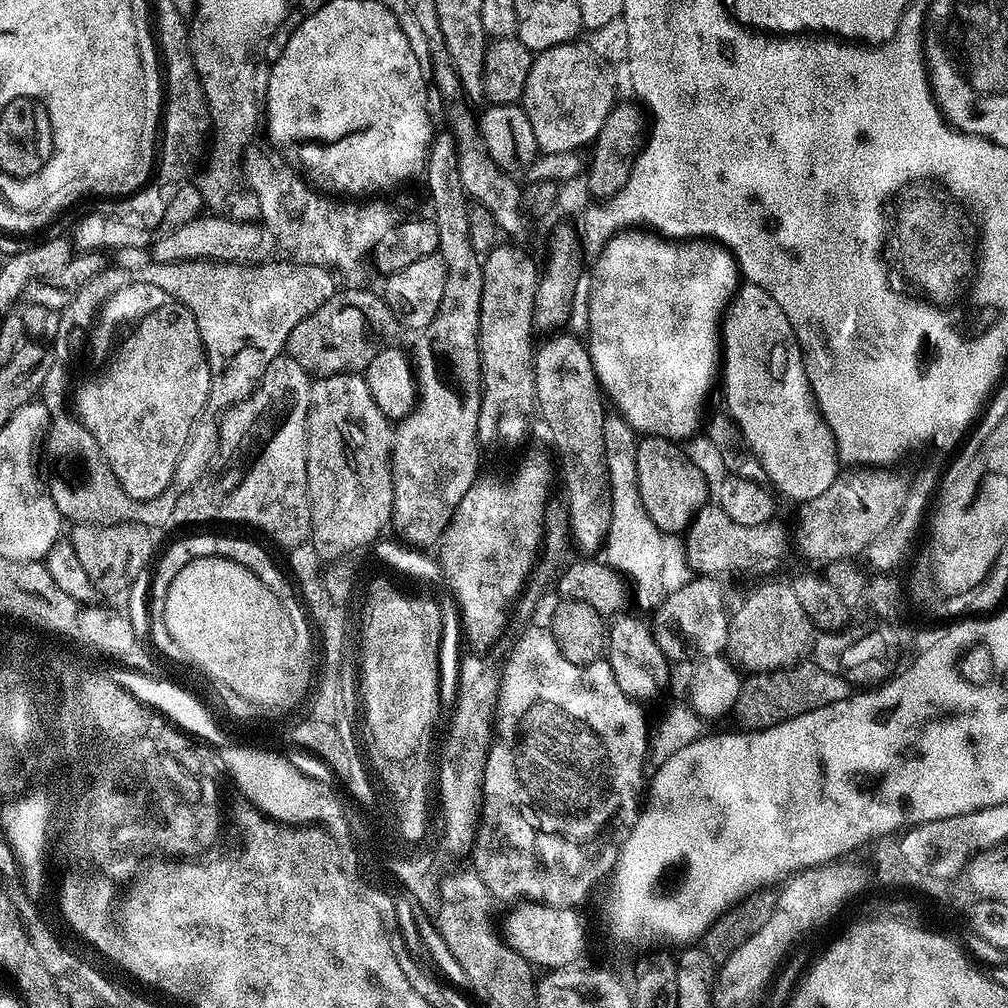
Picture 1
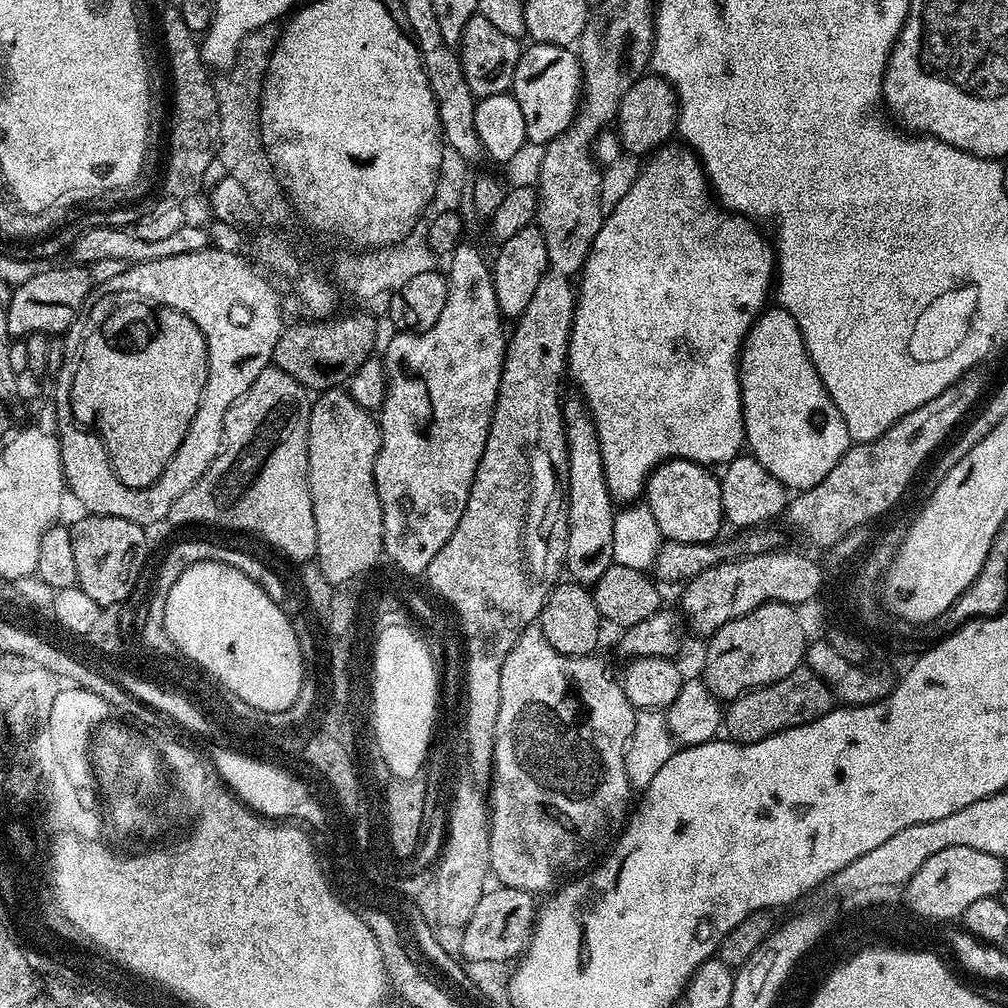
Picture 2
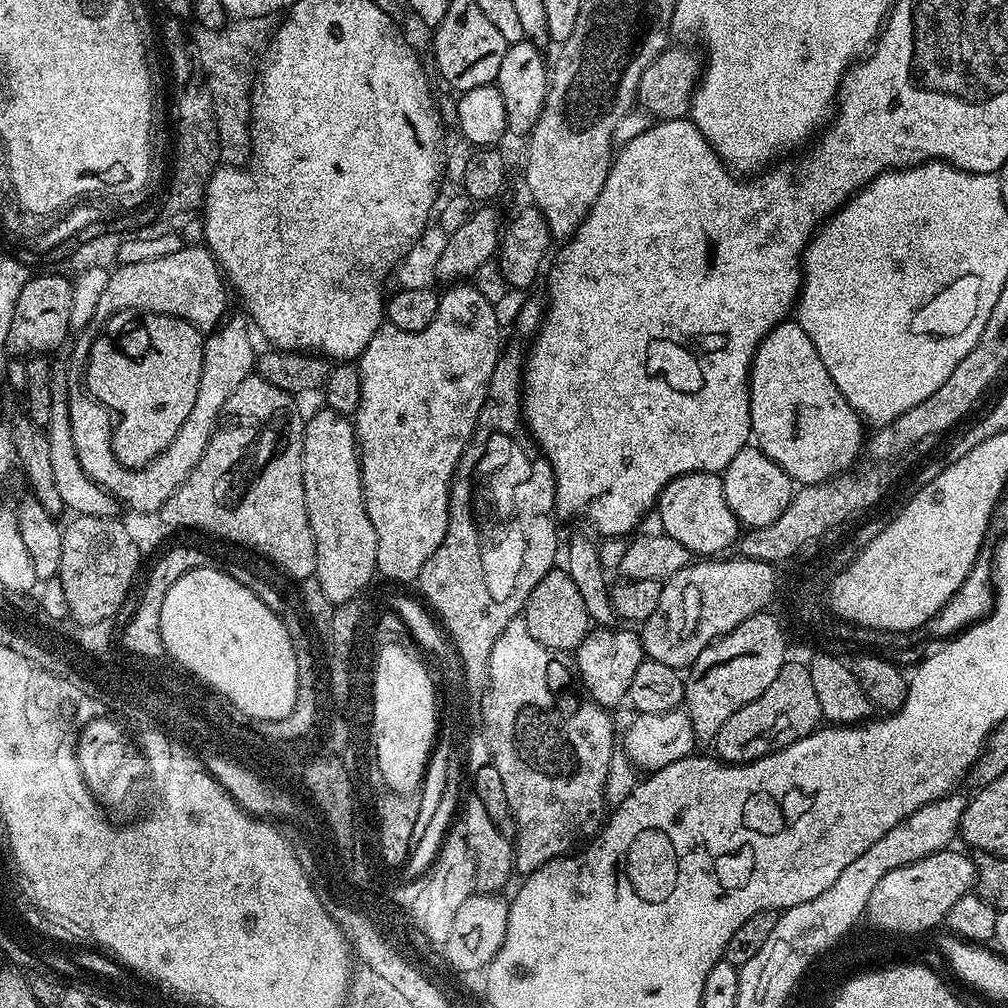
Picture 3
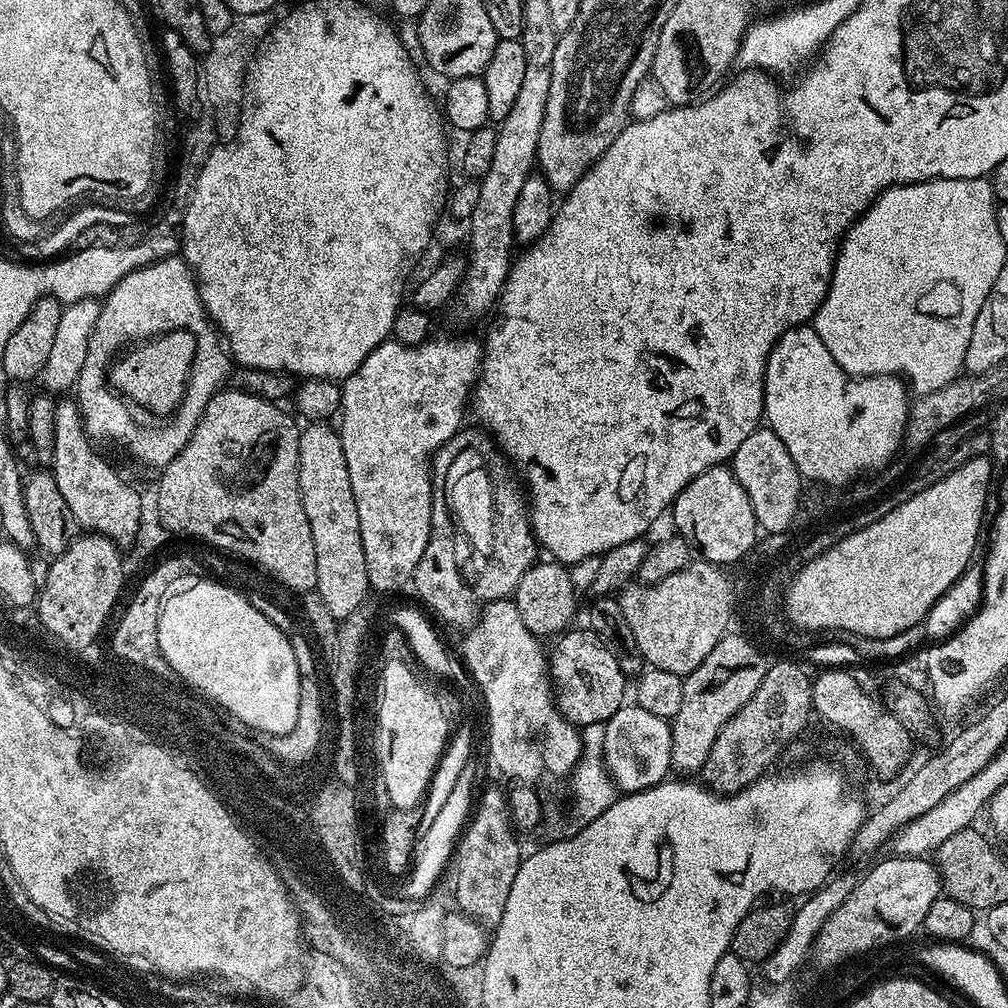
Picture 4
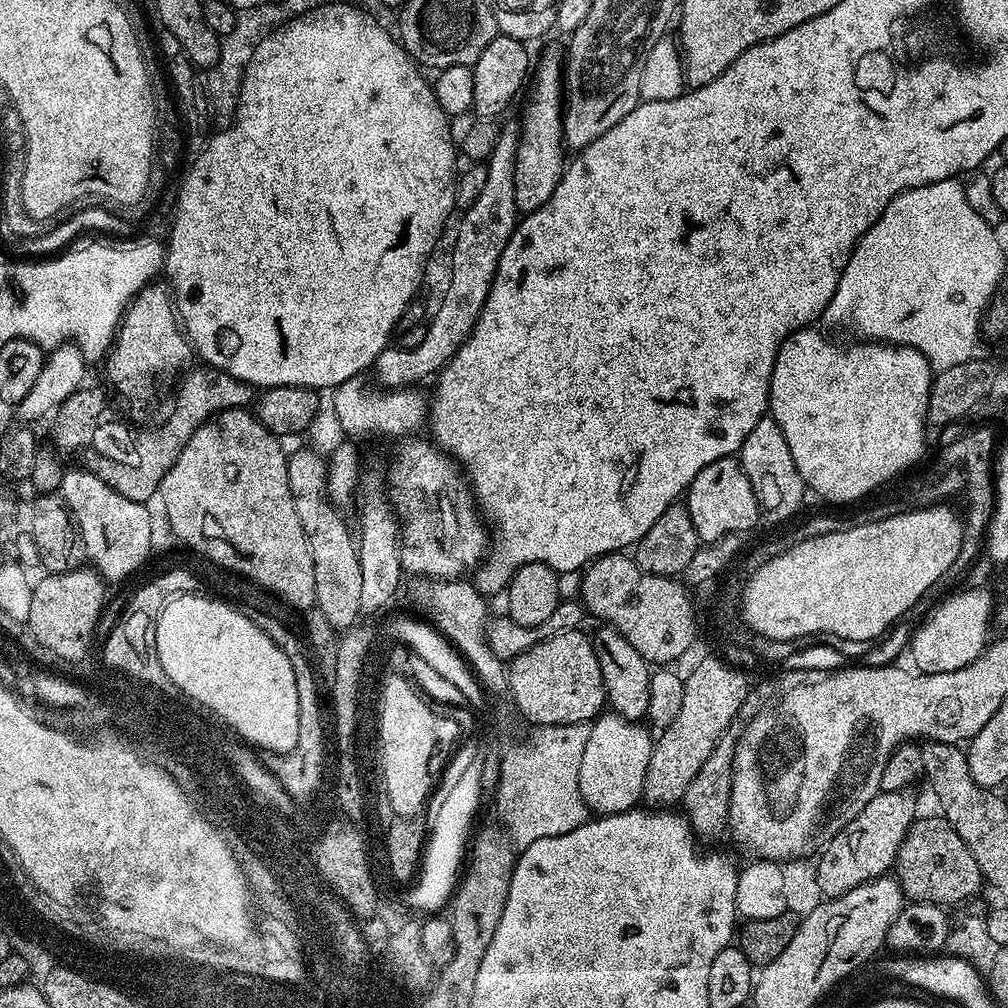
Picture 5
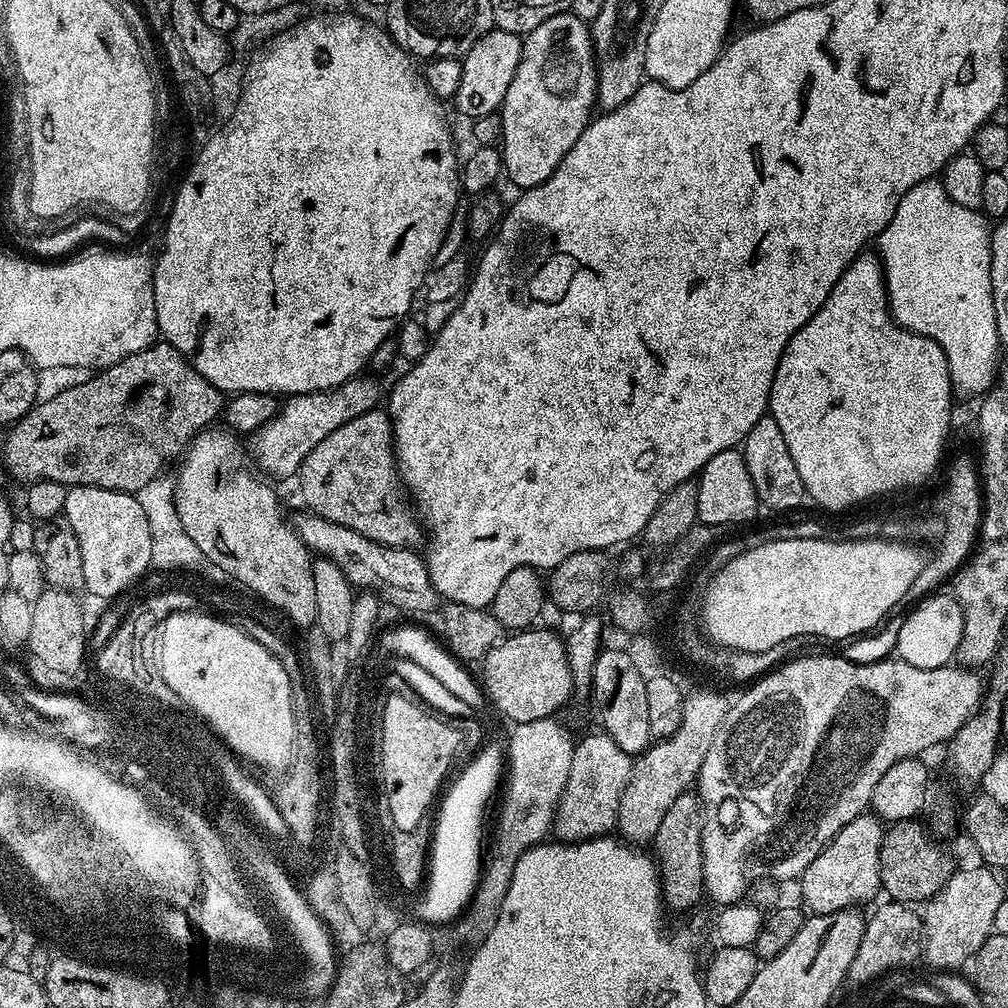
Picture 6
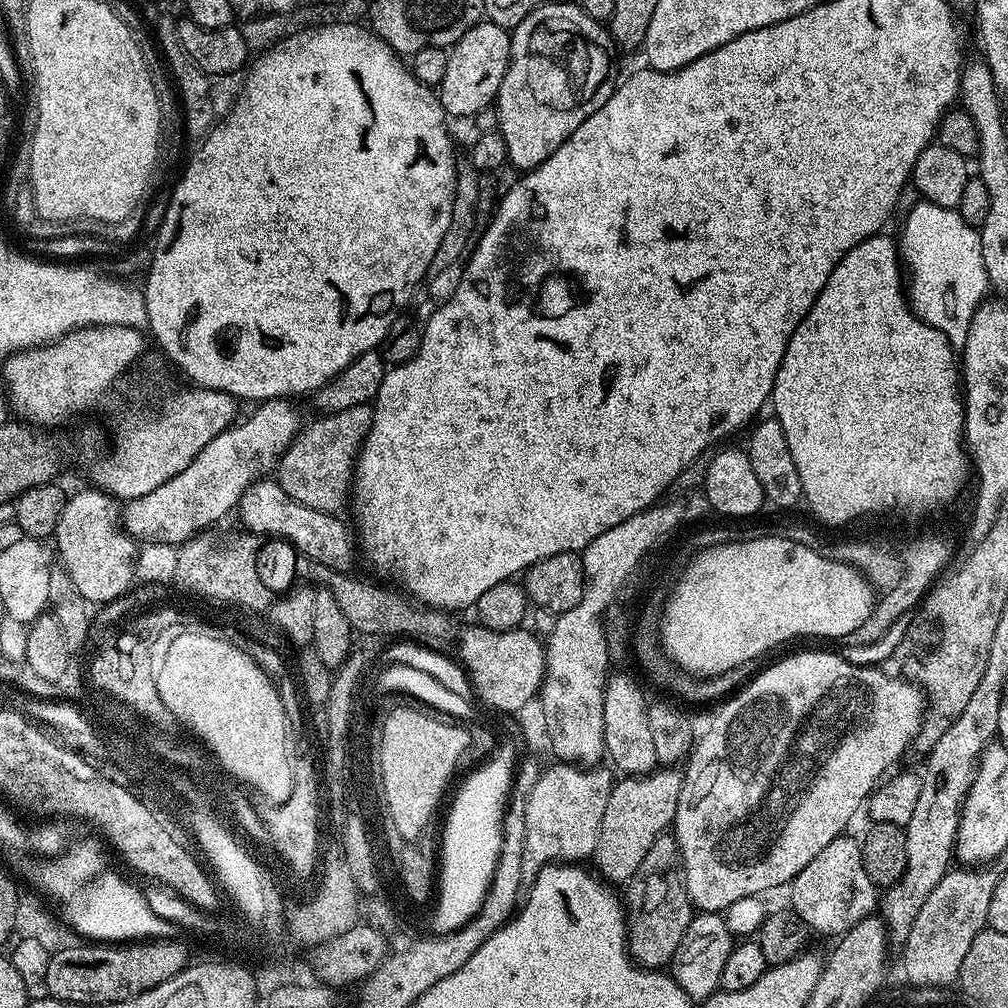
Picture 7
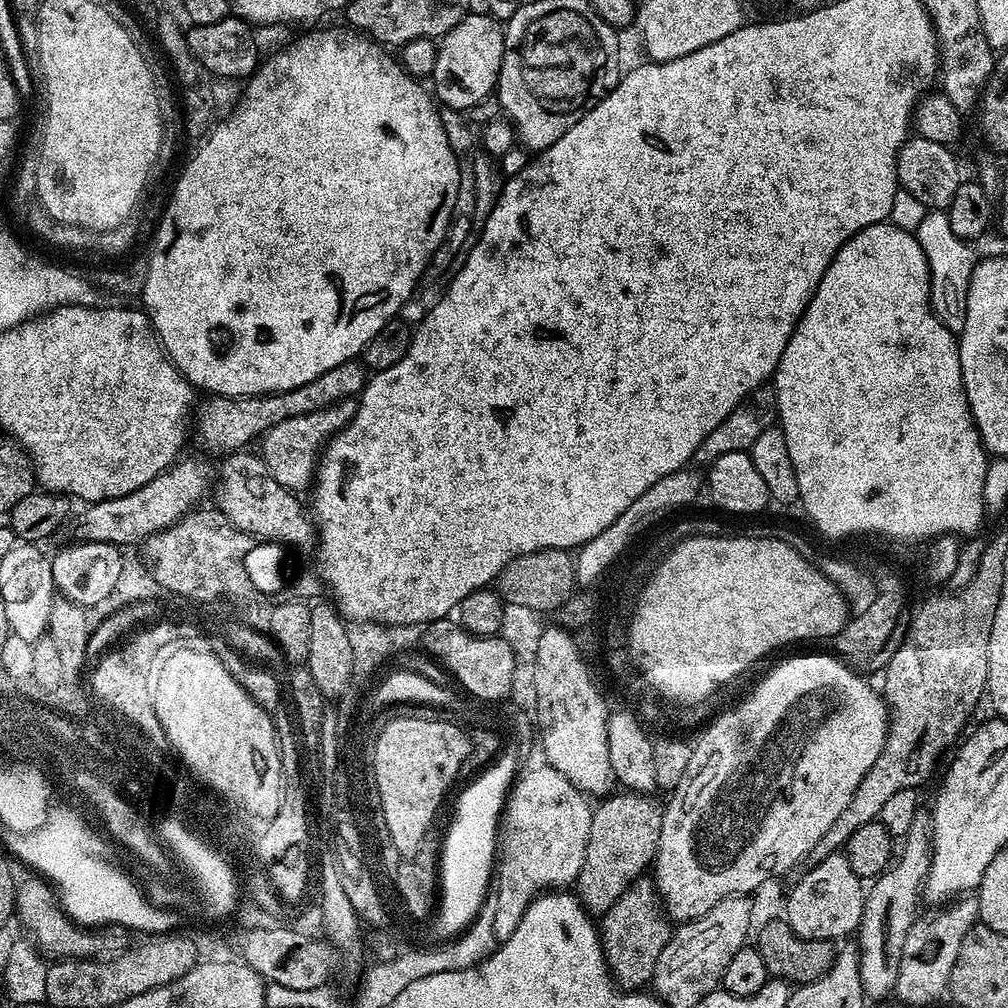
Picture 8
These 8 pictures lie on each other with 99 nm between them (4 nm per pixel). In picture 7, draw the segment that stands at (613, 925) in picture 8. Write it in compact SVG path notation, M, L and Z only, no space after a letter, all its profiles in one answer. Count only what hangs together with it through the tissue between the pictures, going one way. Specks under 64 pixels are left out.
M665 834L656 839L654 846L642 858L642 866L626 882L622 900L626 905L626 943L628 955L641 968L660 970L671 965L672 955L686 934L694 915L688 887L684 885L684 874L680 866L680 851L676 837Z

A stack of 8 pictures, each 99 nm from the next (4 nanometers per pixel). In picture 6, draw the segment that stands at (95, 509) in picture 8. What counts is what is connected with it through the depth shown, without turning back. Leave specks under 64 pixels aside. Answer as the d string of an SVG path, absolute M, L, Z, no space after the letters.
M357 374L352 377L352 379L348 380L344 384L340 384L337 388L333 388L331 390L325 390L323 392L298 392L287 397L288 400L279 405L276 416L270 422L266 422L266 426L262 426L257 432L251 433L250 440L252 440L252 448L250 444L250 452L256 455L256 464L255 467L259 469L261 473L265 477L273 478L272 476L277 476L278 479L284 480L287 476L295 477L297 473L300 471L300 467L302 466L302 462L306 458L306 454L310 454L310 450L314 450L314 446L318 446L318 442L322 442L322 438L326 438L330 434L334 434L334 430L338 430L338 426L346 426L346 422L350 422L350 418L358 418L358 414L366 414L374 407L377 407L381 403L382 400L382 392L380 396L380 384L375 380L375 375L372 374Z

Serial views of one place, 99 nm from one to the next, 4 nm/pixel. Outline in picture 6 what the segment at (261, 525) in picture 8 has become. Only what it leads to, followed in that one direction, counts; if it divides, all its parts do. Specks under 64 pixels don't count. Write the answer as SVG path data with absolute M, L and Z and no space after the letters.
M303 514L294 520L294 527L308 551L317 557L333 560L346 574L353 589L378 594L385 605L407 612L428 612L438 601L436 587L432 585L428 566L419 551L410 548L388 548L374 542L338 522L330 522L315 514Z

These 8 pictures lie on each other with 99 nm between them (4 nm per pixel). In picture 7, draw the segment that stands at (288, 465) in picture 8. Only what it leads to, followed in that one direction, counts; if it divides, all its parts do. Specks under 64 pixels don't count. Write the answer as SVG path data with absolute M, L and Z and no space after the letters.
M372 404L350 406L341 412L330 412L319 417L312 425L305 427L300 435L293 440L292 445L284 451L275 469L275 479L294 498L294 502L302 502L302 506L310 506L319 512L329 514L339 513L340 507L348 500L348 487L354 484L354 465L357 463L360 448L364 444L366 434L372 425Z

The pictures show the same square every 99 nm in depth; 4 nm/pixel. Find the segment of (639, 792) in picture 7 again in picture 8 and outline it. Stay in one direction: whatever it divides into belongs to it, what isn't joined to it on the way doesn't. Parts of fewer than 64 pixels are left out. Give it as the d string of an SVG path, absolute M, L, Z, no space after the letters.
M620 790L603 797L593 807L586 858L574 885L575 895L590 914L610 910L625 890L653 867L664 814L661 805L652 799L648 794Z

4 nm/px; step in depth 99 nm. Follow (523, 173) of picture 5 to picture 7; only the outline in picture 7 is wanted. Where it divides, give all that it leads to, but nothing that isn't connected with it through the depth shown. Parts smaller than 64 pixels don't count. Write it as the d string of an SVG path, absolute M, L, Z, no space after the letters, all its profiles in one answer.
M579 3L543 4L533 8L511 29L510 62L494 101L500 115L498 131L506 142L508 164L519 170L536 168L546 162L546 158L550 158L550 154L554 154L554 150L558 150L558 146L594 114L594 110L608 101L614 87L611 31L601 21L590 18Z

